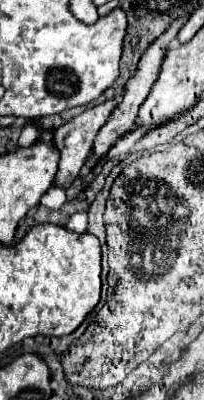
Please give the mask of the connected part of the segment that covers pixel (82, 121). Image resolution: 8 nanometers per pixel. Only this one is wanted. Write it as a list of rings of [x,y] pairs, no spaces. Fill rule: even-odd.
[[[115,98],[107,100],[103,104],[87,108],[85,112],[81,112],[79,116],[75,116],[73,120],[55,130],[53,142],[61,152],[59,172],[55,176],[57,186],[67,186],[77,178],[79,170],[85,164],[85,158],[91,152],[97,132],[101,130],[101,126],[107,122],[115,108],[117,100]]]

